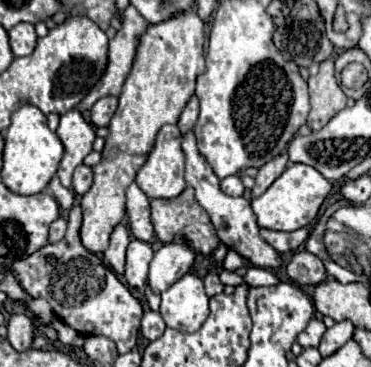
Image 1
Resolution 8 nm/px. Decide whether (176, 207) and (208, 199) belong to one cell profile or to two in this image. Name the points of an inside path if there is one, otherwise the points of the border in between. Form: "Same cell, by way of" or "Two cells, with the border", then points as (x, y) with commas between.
Two cells, with the border (187, 185), (194, 188), (194, 196), (198, 204), (208, 213), (214, 225), (215, 233), (218, 235), (221, 243)

